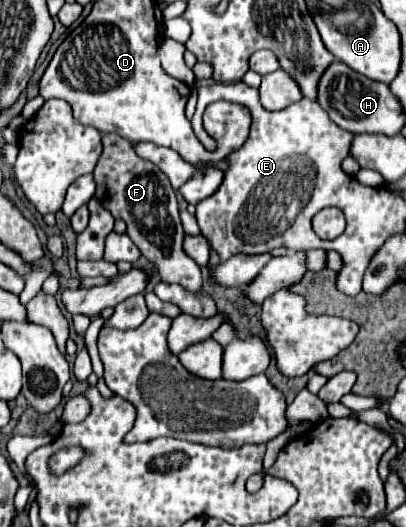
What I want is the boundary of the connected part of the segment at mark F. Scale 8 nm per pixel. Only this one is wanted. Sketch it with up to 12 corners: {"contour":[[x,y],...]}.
{"contour":[[106,134],[96,200],[160,280],[202,286],[176,192],[130,140]]}

